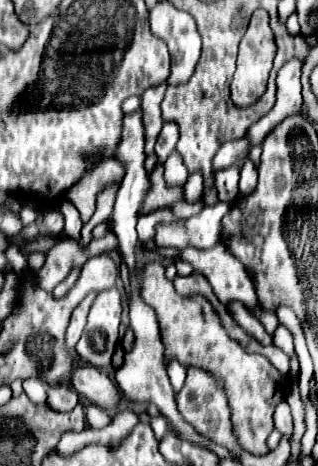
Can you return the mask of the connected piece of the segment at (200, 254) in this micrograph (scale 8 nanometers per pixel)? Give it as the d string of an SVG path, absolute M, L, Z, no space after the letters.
M215 245L215 247L211 247L211 249L187 247L187 249L181 251L181 259L191 261L191 265L193 265L199 273L203 273L203 275L209 279L213 291L217 293L217 297L219 297L223 303L227 303L229 299L241 301L241 303L249 309L249 313L255 315L255 317L263 323L265 329L267 329L267 327L277 327L277 325L279 325L277 315L275 315L273 311L261 309L261 307L259 307L259 299L257 299L257 295L255 295L255 287L253 287L253 283L249 281L249 277L247 277L247 273L245 273L245 267L241 265L241 261L239 261L225 245Z

